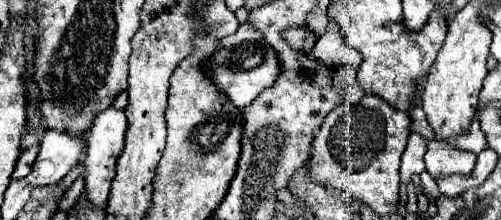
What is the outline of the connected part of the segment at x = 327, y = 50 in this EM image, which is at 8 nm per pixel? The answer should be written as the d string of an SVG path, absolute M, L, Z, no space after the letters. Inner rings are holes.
M337 24L327 26L327 32L321 38L317 38L311 56L327 62L329 66L345 66L345 68L359 66L359 52L347 48L343 36L339 34Z

